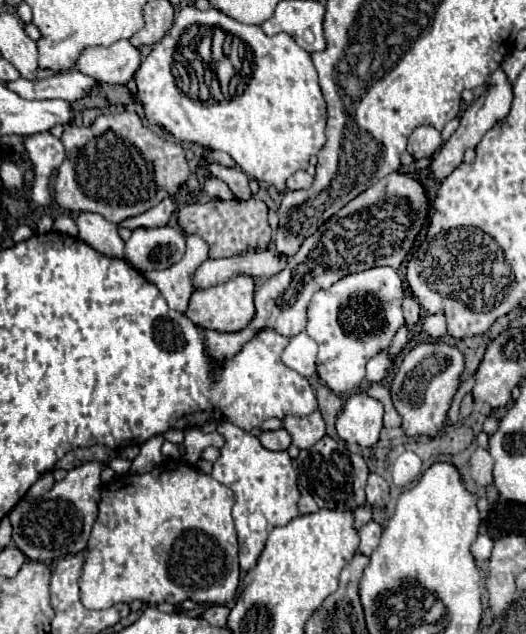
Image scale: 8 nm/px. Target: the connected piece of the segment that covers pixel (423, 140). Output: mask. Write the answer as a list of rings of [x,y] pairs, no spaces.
[[[418,126],[408,138],[408,152],[418,160],[424,156],[432,156],[442,146],[440,132],[432,126]]]

